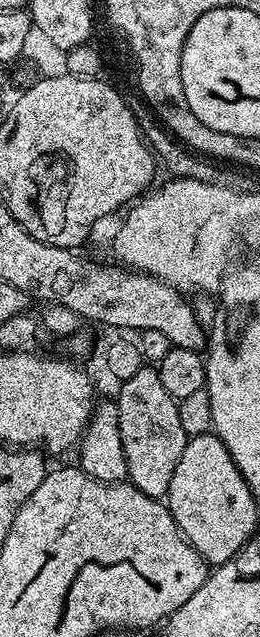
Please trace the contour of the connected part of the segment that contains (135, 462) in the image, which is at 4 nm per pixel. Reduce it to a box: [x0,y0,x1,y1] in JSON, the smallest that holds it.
[116,366,188,500]

